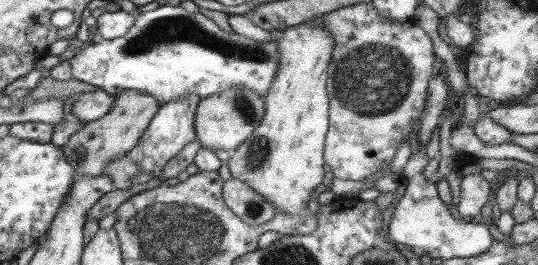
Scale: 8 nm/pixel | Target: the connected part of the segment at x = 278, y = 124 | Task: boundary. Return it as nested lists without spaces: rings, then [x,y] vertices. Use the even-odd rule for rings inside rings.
[[[305,22],[283,30],[280,39],[281,61],[276,78],[268,95],[265,95],[264,119],[252,136],[230,153],[228,166],[231,175],[249,184],[272,203],[276,213],[301,214],[307,207],[311,191],[323,181],[323,147],[329,129],[329,95],[327,79],[333,58],[335,38],[321,24]]]

